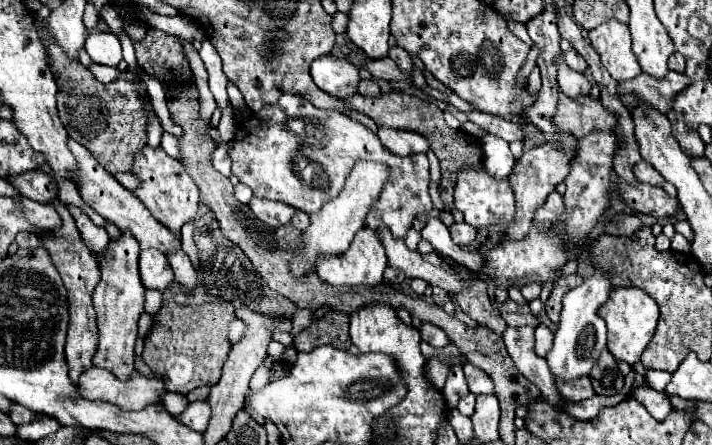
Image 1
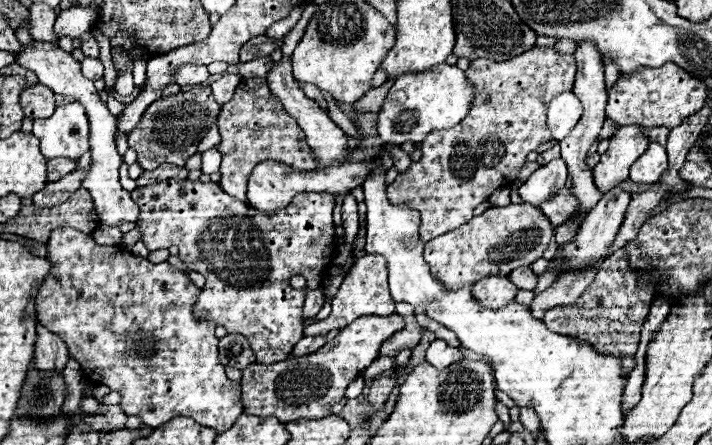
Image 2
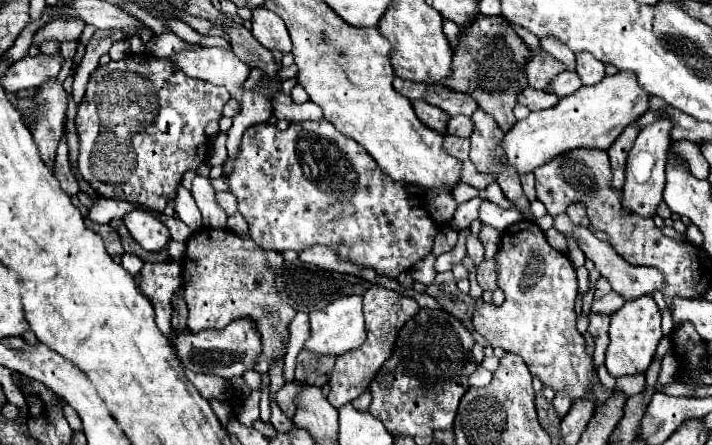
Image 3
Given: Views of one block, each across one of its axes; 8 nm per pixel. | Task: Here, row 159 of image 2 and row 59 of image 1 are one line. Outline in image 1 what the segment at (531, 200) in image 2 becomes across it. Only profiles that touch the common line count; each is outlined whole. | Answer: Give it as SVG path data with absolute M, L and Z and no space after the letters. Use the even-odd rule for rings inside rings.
M558 58L558 84L560 84L560 90L570 98L586 96L592 90L592 82L588 82L584 74L570 70L562 58Z

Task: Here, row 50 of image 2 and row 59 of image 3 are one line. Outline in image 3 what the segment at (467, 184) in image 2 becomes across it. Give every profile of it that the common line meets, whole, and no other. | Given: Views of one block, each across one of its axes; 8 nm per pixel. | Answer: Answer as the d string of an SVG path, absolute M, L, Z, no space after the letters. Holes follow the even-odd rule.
M530 50L530 56L528 56L526 68L524 68L528 84L542 92L552 92L552 88L550 88L552 78L564 70L566 70L566 66L544 50L538 50L538 52Z

